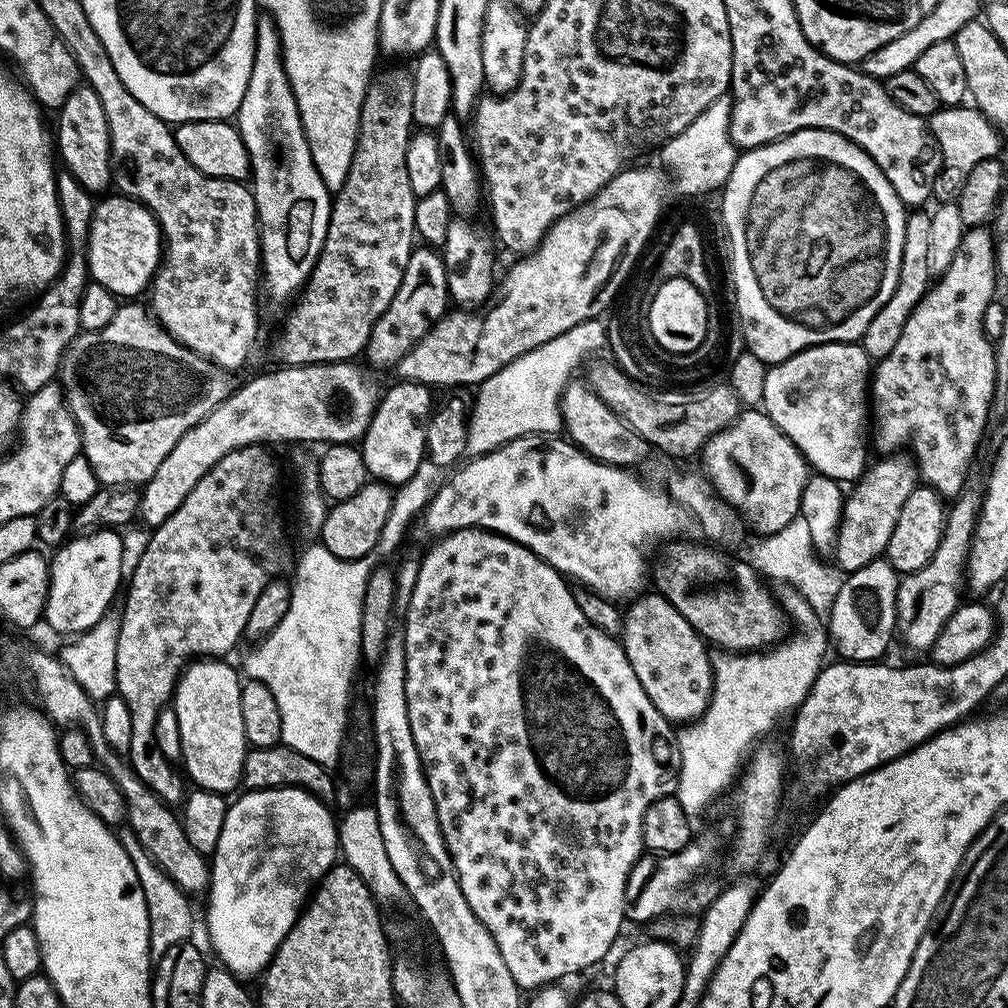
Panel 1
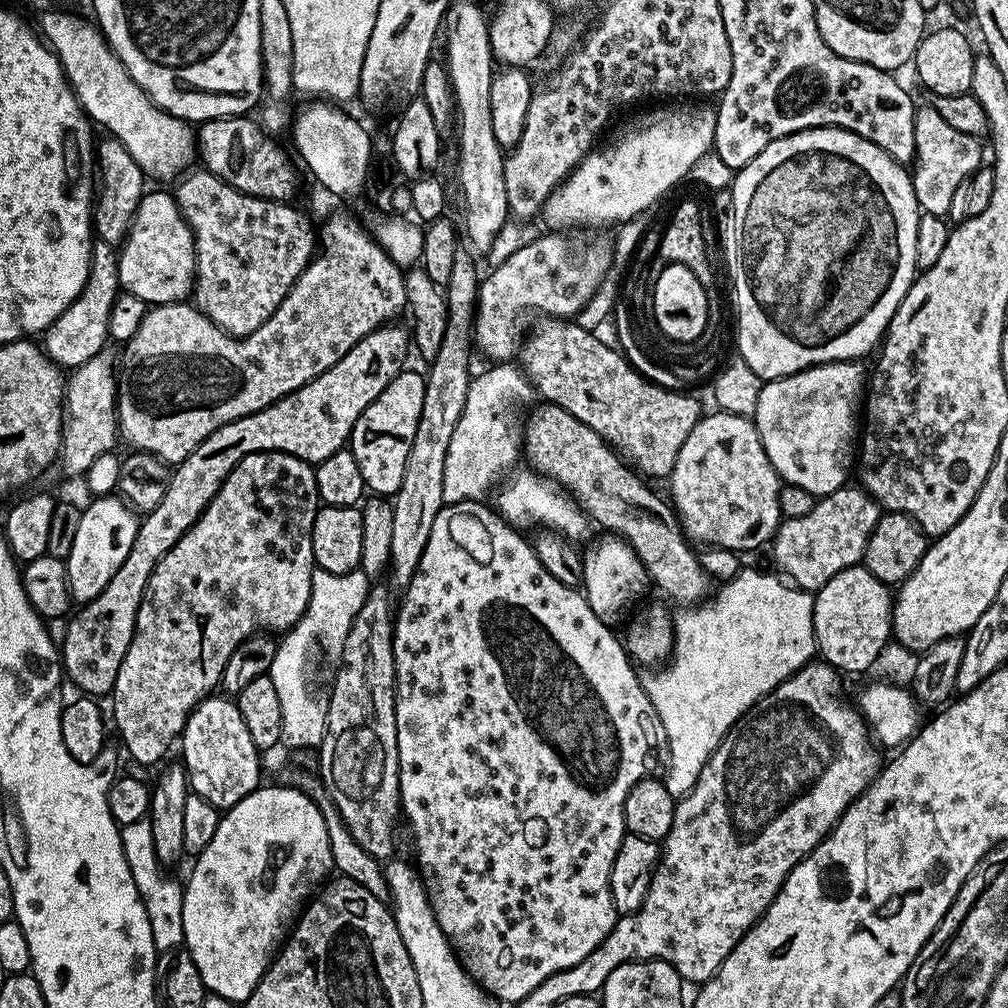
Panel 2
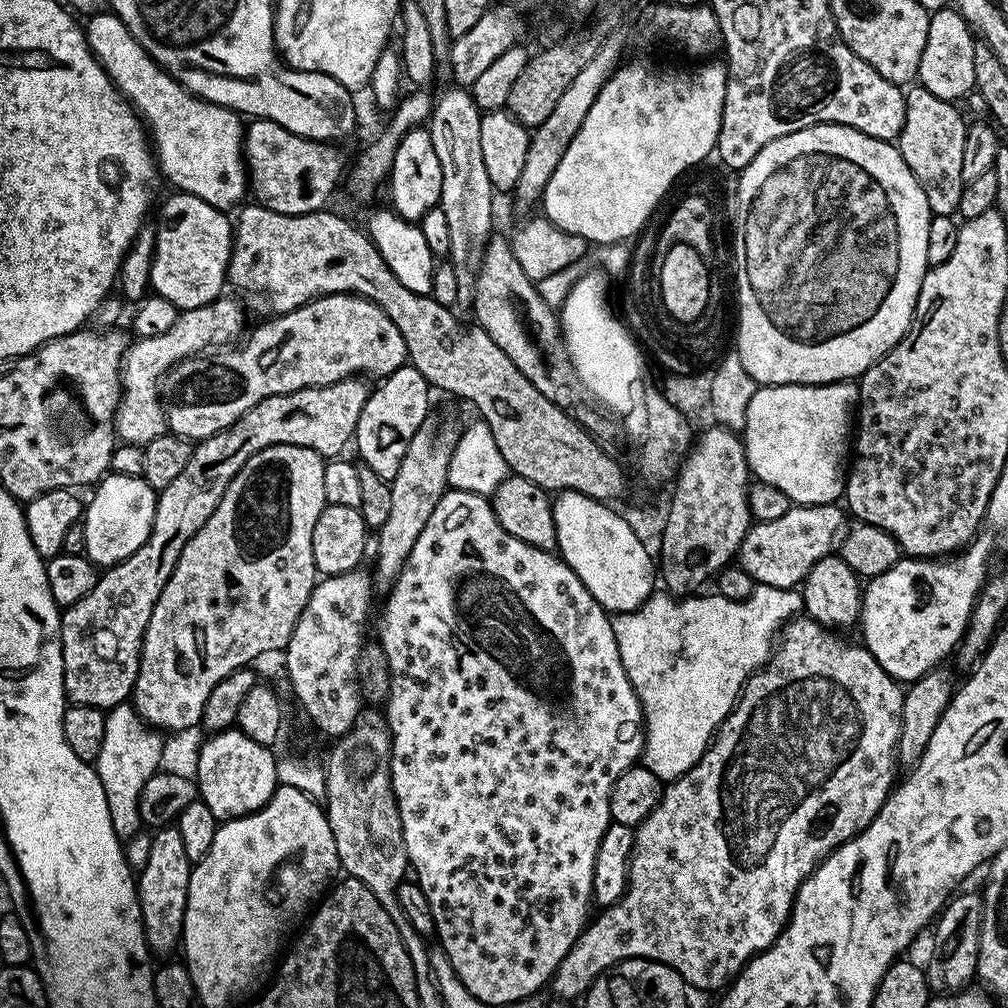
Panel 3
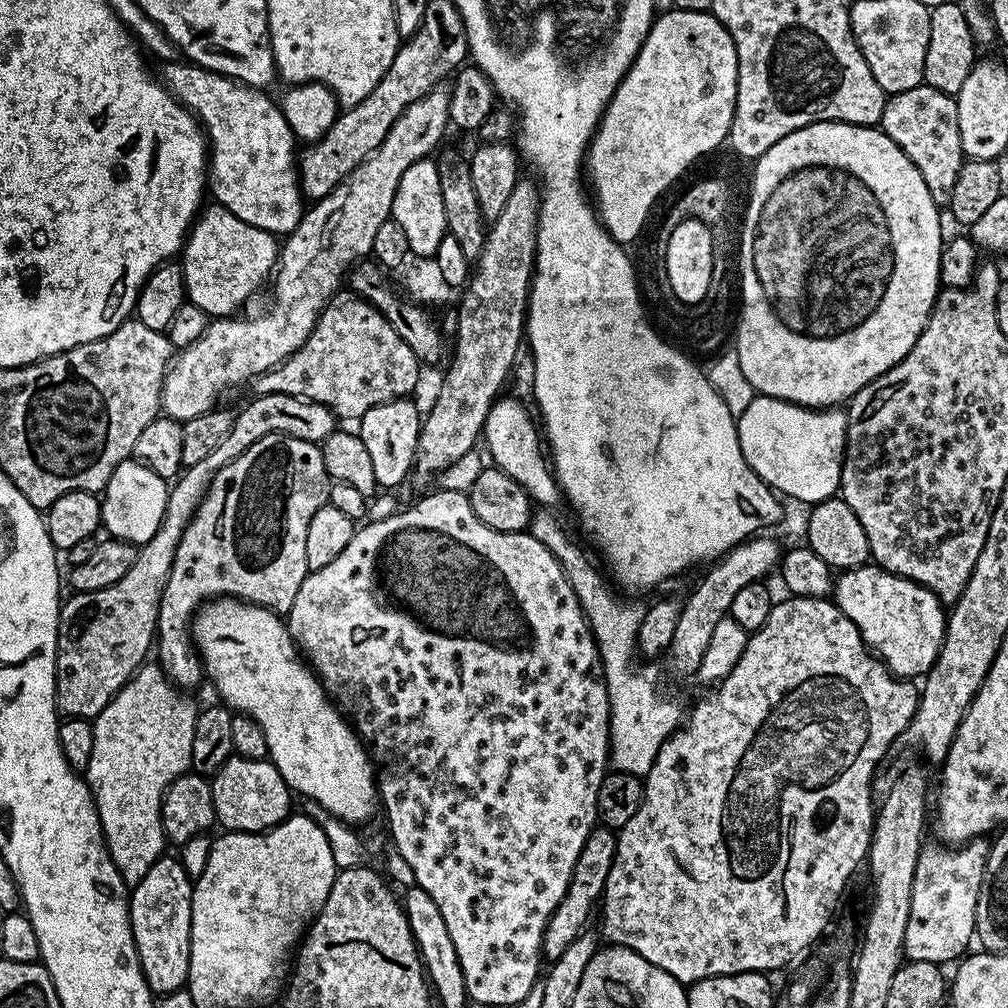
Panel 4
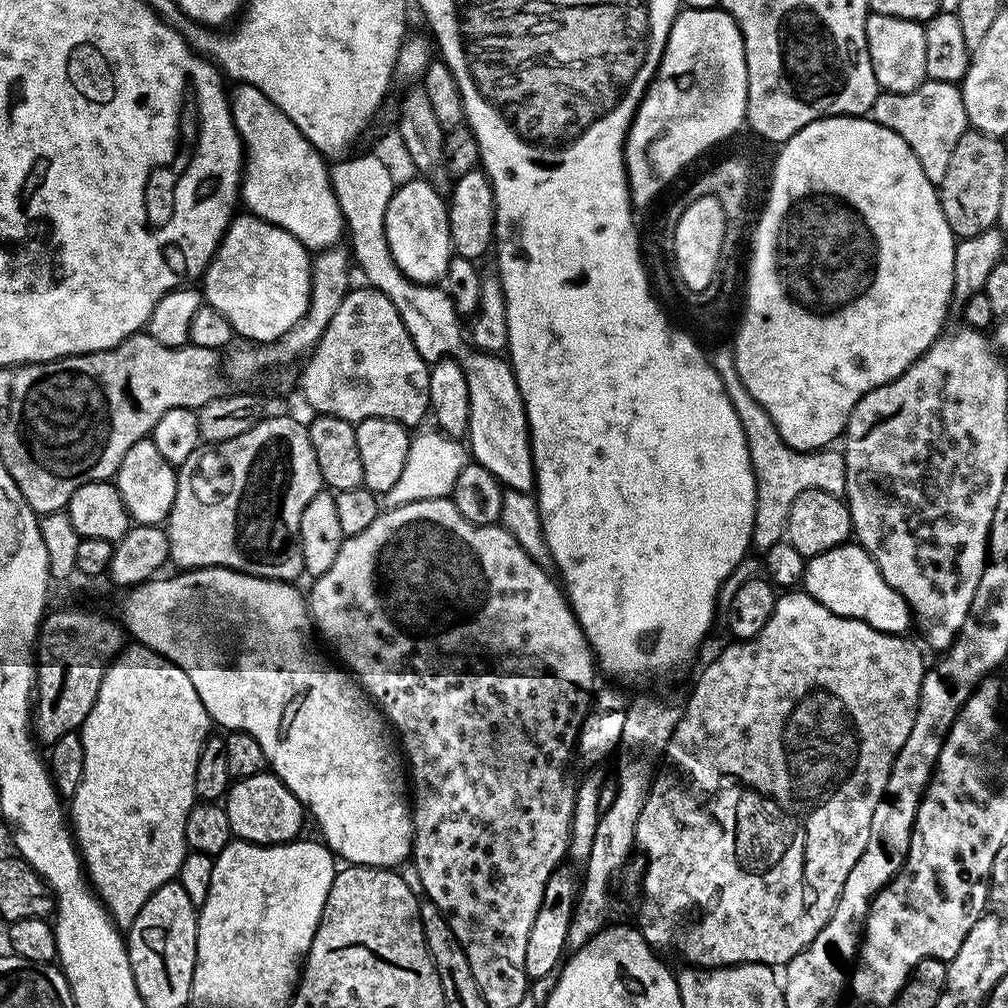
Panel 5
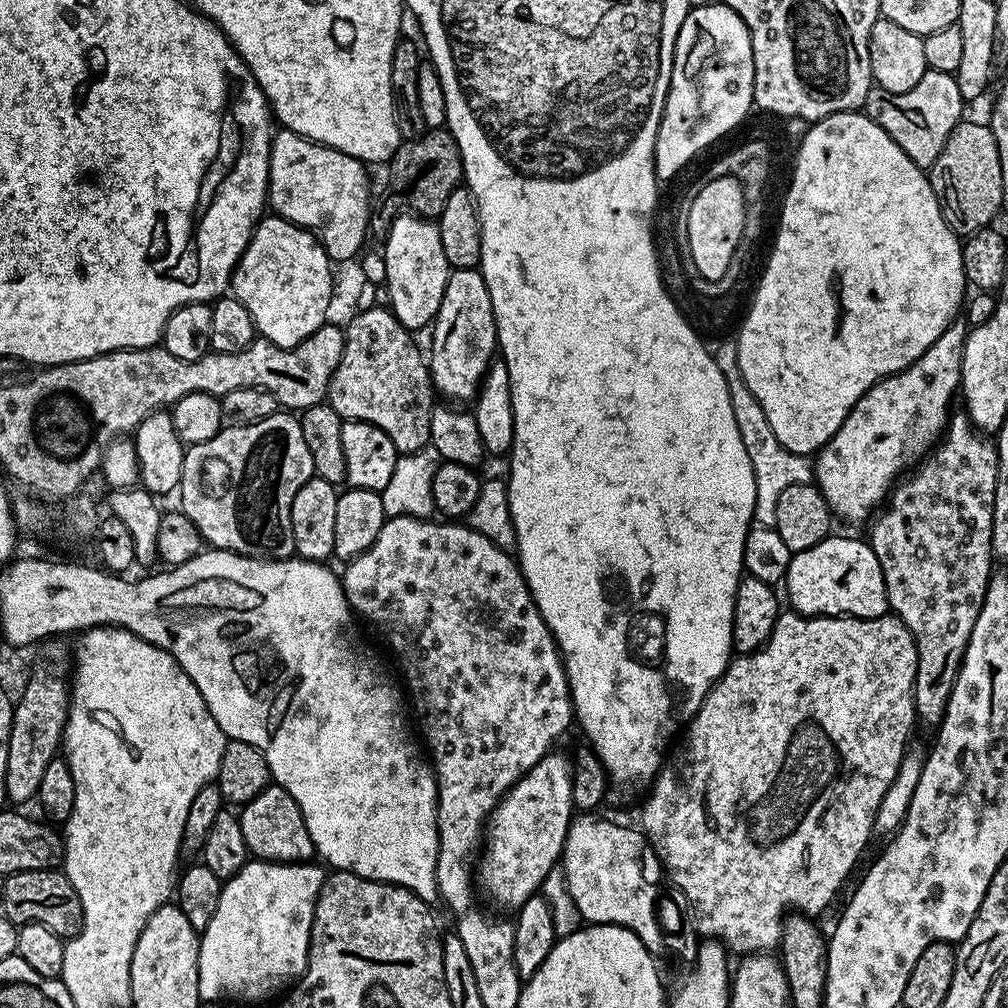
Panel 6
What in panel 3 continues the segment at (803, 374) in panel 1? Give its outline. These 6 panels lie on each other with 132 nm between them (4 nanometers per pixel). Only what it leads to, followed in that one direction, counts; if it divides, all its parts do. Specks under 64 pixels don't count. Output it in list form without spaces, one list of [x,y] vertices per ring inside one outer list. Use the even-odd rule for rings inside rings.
[[[852,382],[770,384],[757,387],[754,398],[750,398],[750,406],[746,406],[746,422],[742,429],[749,473],[759,483],[782,490],[782,494],[786,494],[793,505],[837,503],[844,496],[846,461],[854,440],[854,417],[859,403],[860,390]]]

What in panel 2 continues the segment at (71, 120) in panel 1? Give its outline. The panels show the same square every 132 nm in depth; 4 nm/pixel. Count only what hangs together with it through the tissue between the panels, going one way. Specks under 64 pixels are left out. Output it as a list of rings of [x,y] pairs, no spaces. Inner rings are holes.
[[[111,138],[99,141],[94,152],[98,161],[98,195],[94,200],[94,232],[99,239],[104,240],[111,248],[119,249],[128,236],[128,227],[132,225],[134,214],[140,205],[140,199],[146,191],[144,171],[130,158],[126,146]]]

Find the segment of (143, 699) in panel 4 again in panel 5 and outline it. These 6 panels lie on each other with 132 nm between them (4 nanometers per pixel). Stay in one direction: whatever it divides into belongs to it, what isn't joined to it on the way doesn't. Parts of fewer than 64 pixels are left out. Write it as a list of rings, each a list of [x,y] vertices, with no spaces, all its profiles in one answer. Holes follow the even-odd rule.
[[[129,643],[120,655],[109,664],[102,678],[102,686],[98,686],[98,698],[86,714],[86,722],[78,729],[82,742],[82,754],[86,754],[86,763],[82,766],[82,786],[70,797],[70,820],[74,828],[74,839],[79,847],[86,875],[100,901],[108,910],[108,915],[120,926],[130,926],[134,918],[138,918],[138,910],[146,906],[146,898],[158,890],[158,886],[166,886],[177,879],[180,867],[190,849],[186,842],[186,818],[198,797],[194,790],[194,774],[198,770],[198,754],[202,754],[202,746],[207,742],[214,725],[206,706],[202,706],[202,698],[198,698],[198,690],[194,690],[194,682],[186,678],[186,674],[177,664],[172,664],[166,657],[160,656],[144,644]]]

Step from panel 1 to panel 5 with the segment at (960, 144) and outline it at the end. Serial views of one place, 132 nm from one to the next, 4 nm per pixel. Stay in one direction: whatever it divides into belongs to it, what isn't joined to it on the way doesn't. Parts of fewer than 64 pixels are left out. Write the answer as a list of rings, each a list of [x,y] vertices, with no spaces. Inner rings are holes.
[[[925,79],[923,84],[909,92],[881,91],[870,116],[876,123],[894,130],[894,134],[898,134],[898,138],[914,150],[914,158],[918,158],[926,178],[937,186],[946,174],[954,146],[958,146],[958,138],[962,138],[962,134],[970,128],[959,87],[930,79]]]

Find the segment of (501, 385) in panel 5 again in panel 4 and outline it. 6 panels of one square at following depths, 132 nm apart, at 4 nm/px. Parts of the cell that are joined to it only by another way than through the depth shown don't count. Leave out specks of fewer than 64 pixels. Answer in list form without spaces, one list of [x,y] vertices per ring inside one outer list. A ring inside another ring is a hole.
[[[506,396],[499,397],[491,406],[490,412],[487,414],[486,422],[484,423],[484,431],[482,433],[482,440],[488,448],[488,452],[493,460],[493,465],[508,475],[510,478],[523,486],[529,497],[532,498],[535,505],[541,507],[555,507],[556,502],[560,502],[562,498],[562,490],[556,483],[555,475],[551,472],[547,459],[542,456],[542,438],[539,429],[536,428],[530,418],[529,412],[525,406],[514,398],[506,398]]]

